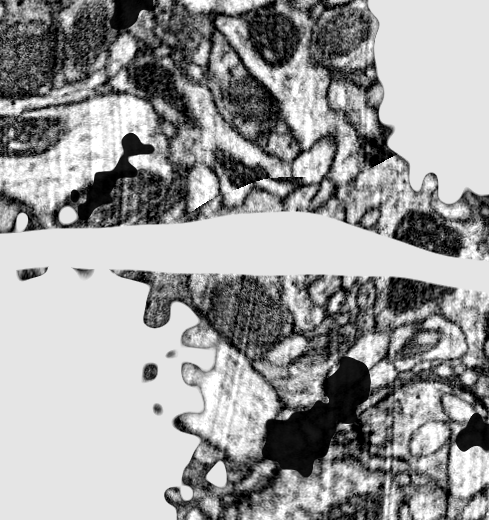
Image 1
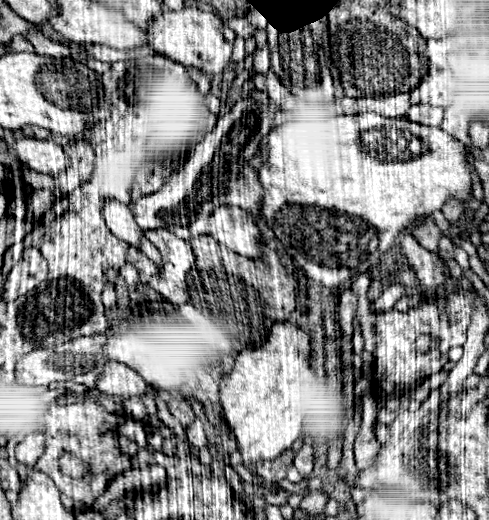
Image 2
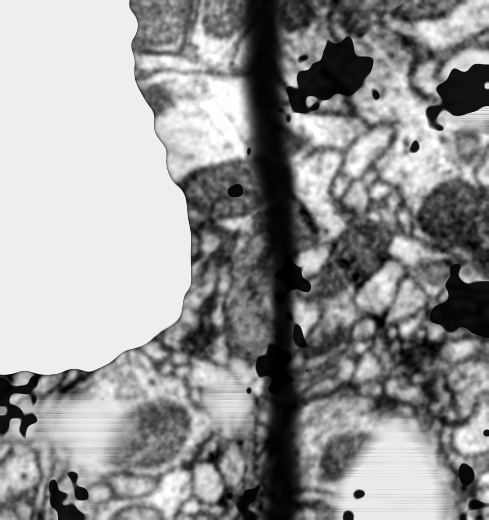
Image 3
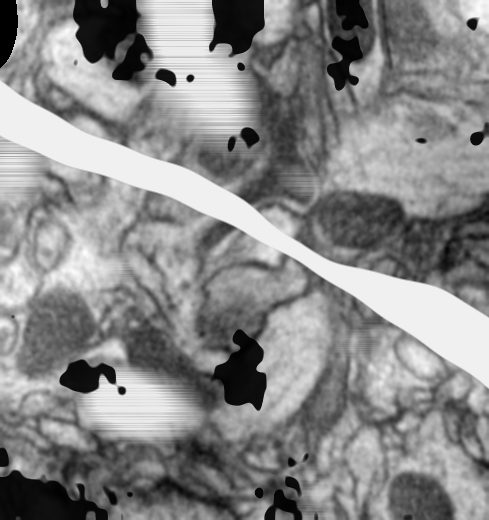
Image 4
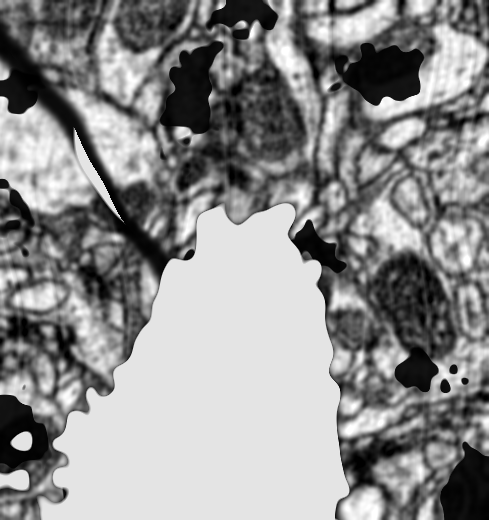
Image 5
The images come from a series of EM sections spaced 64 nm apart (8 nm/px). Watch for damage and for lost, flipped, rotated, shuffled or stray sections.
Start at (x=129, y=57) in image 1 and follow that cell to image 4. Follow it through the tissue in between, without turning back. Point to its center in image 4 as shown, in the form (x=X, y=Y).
(x=342, y=104)

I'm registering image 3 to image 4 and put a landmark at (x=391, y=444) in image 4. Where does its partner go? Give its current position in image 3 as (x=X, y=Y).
(x=176, y=373)

